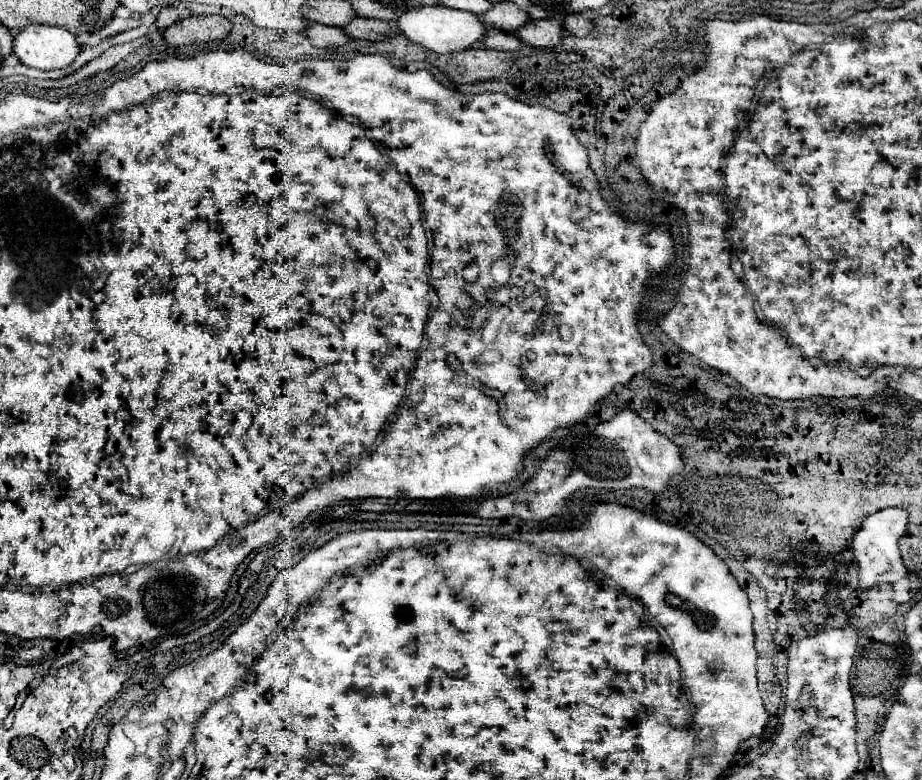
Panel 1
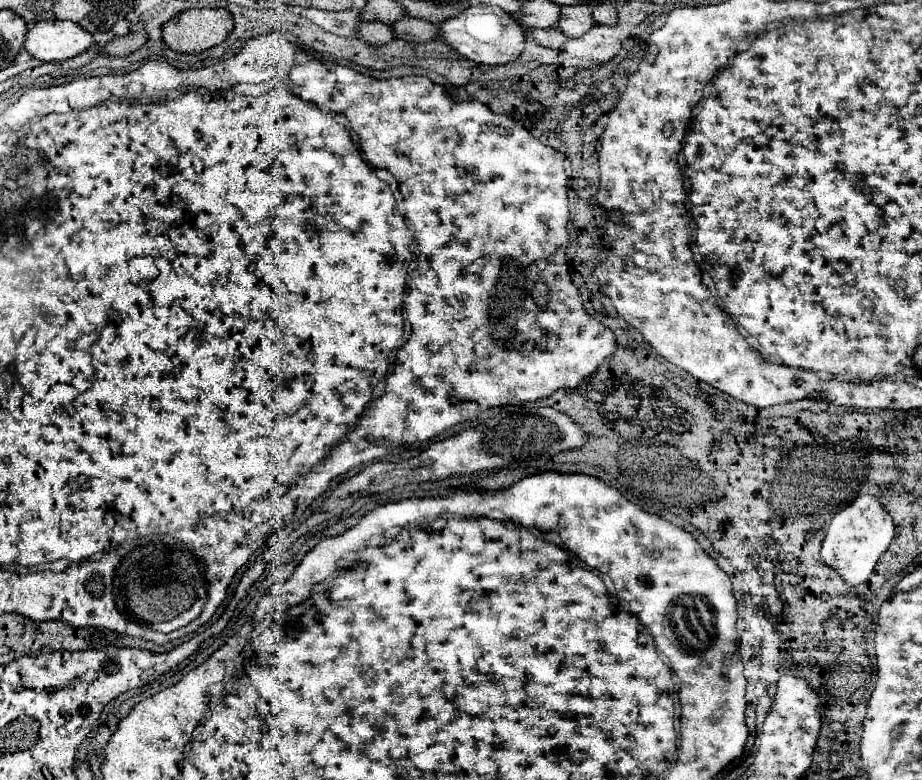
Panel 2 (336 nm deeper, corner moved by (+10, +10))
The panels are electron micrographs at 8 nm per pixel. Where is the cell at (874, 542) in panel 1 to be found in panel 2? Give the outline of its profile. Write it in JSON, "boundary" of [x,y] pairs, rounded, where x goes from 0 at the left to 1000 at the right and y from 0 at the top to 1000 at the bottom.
{"boundary":[[[931,636],[924,646],[913,651],[900,669],[896,690],[892,695],[889,715],[894,723],[905,728],[918,749],[933,751],[946,736],[954,713],[963,705],[970,692],[970,669],[967,662],[959,654],[957,644],[950,636]]]}

